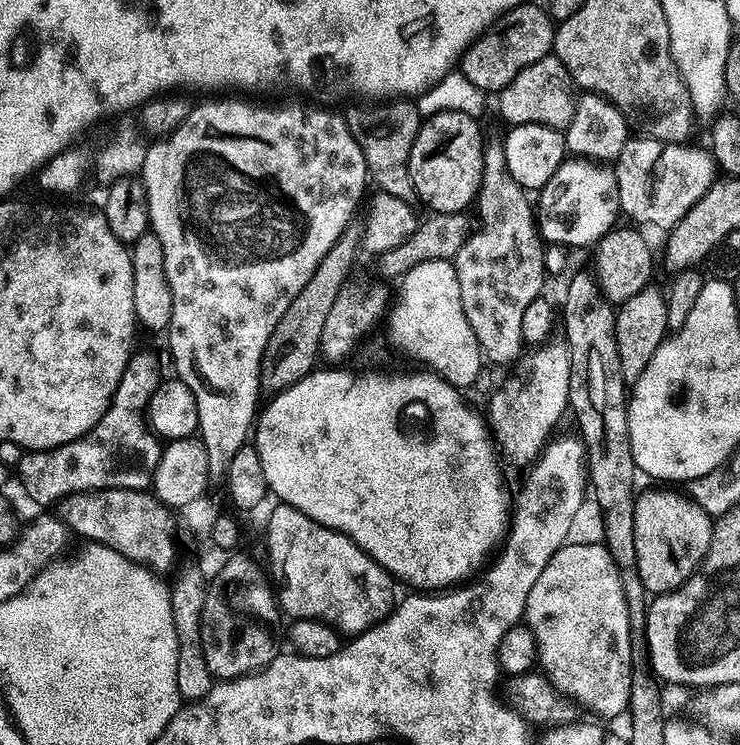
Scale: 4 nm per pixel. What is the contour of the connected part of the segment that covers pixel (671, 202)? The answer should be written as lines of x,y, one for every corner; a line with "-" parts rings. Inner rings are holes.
629,138
614,161
620,211
625,217
637,220
632,221
637,225
653,224
656,228
671,230
717,179
716,161
711,151
704,149
703,152
692,142
665,144
651,138
643,139

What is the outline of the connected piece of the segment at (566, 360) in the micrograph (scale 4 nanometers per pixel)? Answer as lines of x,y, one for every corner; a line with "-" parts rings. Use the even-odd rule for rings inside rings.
549,339
533,347
532,352
515,365
516,376
512,376
492,396
488,404
486,420
491,433
498,443
503,455
516,464
528,466
544,451
556,423
569,411
568,395
570,394
570,370
572,359
568,345
563,339

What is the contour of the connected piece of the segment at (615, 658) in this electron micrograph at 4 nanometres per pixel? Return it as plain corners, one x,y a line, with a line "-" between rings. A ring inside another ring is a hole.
575,542
563,544
554,554
554,558
550,558
550,562
546,562
546,570
542,570
542,574
538,574
538,582
534,582
534,590
530,590
530,594
526,598
526,606
524,607
523,623
527,624
528,629
532,631
536,639
536,659
538,661
539,671
547,676
548,681
552,683
563,696
567,696
573,704
579,706
581,709
589,708
589,710
593,712
589,713
596,718
604,718
600,716
620,715
623,717
625,713
627,713
628,699
630,698
630,618
627,616
627,598
624,596
622,568
616,565
616,560
611,555
615,556
600,542
597,542
597,544
575,544

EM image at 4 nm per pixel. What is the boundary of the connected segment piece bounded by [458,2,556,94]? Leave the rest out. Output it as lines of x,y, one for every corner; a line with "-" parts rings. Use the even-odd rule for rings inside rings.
521,2
517,8
511,8
509,12
505,12
466,49
460,58
458,68
485,94
498,94
510,82
514,82
514,78
518,78
518,74
526,70
526,66
549,55
555,43
556,29
549,9

